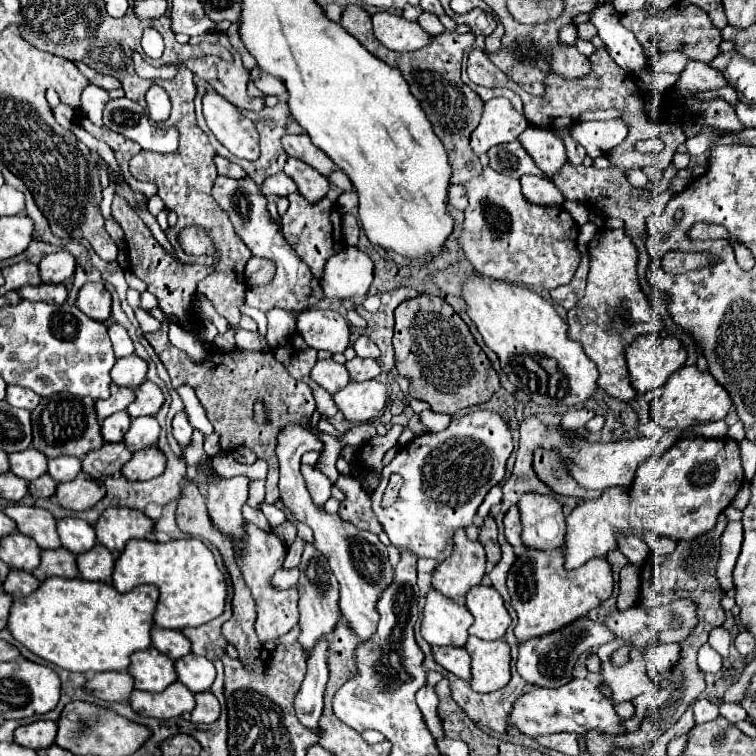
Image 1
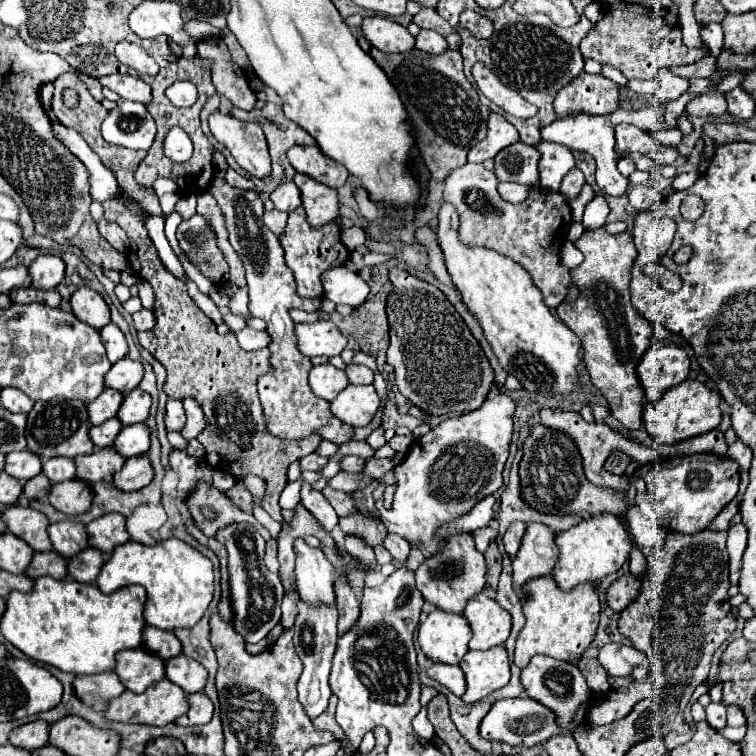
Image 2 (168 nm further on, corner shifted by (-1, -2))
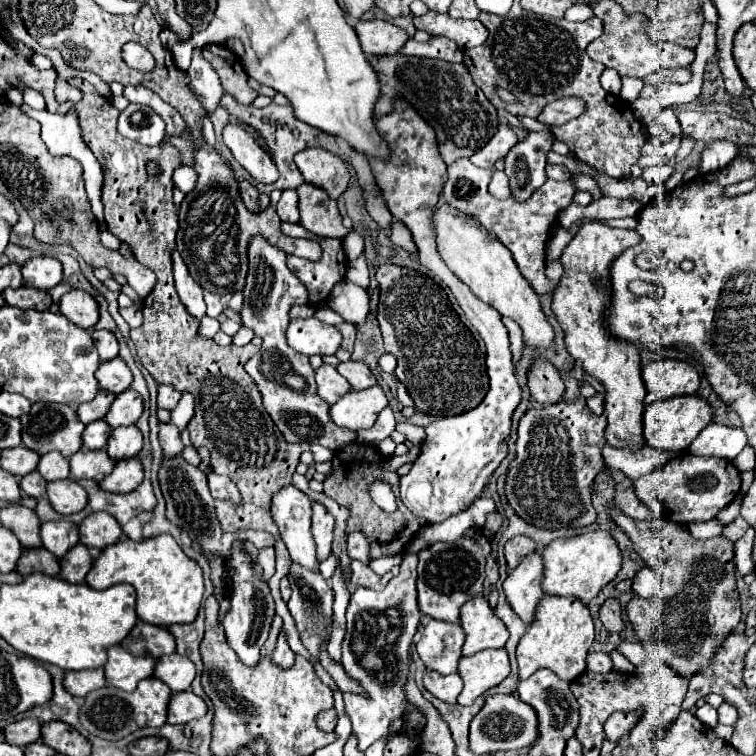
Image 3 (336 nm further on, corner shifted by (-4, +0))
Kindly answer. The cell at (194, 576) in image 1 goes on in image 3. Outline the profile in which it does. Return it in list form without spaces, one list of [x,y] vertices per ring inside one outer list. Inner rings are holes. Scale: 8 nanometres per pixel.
[[[157,535],[143,541],[121,539],[101,551],[93,561],[85,583],[93,589],[107,589],[115,583],[131,583],[137,591],[137,617],[151,625],[189,624],[197,619],[203,599],[203,571],[191,561],[171,535]]]

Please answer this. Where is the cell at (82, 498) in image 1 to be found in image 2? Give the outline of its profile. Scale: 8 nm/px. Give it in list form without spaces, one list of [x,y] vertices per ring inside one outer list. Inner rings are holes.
[[[80,479],[62,481],[58,485],[52,485],[50,503],[66,515],[80,515],[90,509],[92,489]]]

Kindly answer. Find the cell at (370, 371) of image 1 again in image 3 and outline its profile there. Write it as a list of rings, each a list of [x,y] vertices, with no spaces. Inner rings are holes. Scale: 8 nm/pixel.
[[[345,361],[345,363],[339,363],[337,365],[337,371],[349,381],[351,389],[367,389],[367,387],[373,387],[377,383],[375,375],[371,373],[371,369],[361,363],[361,361]]]

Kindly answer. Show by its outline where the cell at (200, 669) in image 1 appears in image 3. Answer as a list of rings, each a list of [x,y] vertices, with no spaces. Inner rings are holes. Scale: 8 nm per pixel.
[[[177,653],[163,655],[155,661],[153,677],[165,681],[173,693],[187,691],[191,687],[191,681],[195,679],[195,665]]]

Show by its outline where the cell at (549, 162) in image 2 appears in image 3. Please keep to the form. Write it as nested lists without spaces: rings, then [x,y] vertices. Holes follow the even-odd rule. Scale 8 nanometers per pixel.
[[[547,165],[547,177],[555,181],[567,181],[571,179],[571,173],[563,165]]]

